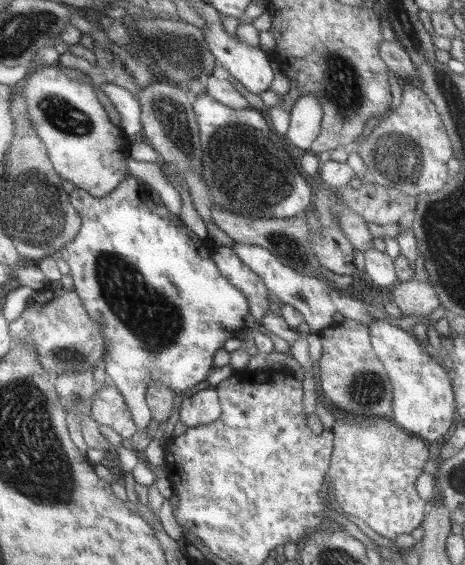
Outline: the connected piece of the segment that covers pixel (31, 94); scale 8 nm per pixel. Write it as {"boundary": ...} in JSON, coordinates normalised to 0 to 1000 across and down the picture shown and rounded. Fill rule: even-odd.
{"boundary":[[[92,115],[73,120],[49,142],[41,154],[41,165],[54,172],[60,186],[60,205],[69,209],[69,219],[80,235],[95,248],[103,262],[105,278],[120,297],[120,304],[135,317],[153,320],[161,331],[189,336],[200,349],[226,349],[234,345],[258,324],[284,310],[275,297],[273,246],[265,239],[267,230],[243,221],[230,207],[230,196],[222,193],[217,179],[209,175],[198,147],[153,140],[131,122],[131,115]]]}

